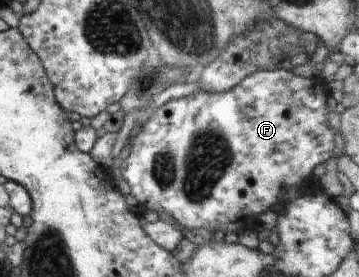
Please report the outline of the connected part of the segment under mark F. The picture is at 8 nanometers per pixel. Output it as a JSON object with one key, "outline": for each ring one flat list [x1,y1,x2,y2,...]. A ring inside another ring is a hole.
{"outline":[[286,69,276,70,259,70,248,75,239,85,232,90,223,93,210,93,206,90,200,90,190,96,171,100,163,104,141,128,141,131,132,141,130,156,125,161,120,161,118,166,122,170,122,176,130,185,130,194,136,198,140,204,144,204,149,211,166,212,170,214,176,222,179,222,184,228,193,230,195,228,208,228,208,230,220,230,224,234,235,232,240,234,249,230,262,231,259,225,258,215,267,210,278,207,277,204,285,200,288,194,294,191,296,186,301,187,303,182,308,180,308,176,313,174,312,171,319,164,324,164,326,160,333,156,334,148,334,132,329,126,327,116,331,109,326,107,326,99,328,91,324,92,324,82,320,78,311,80,297,76]]}

